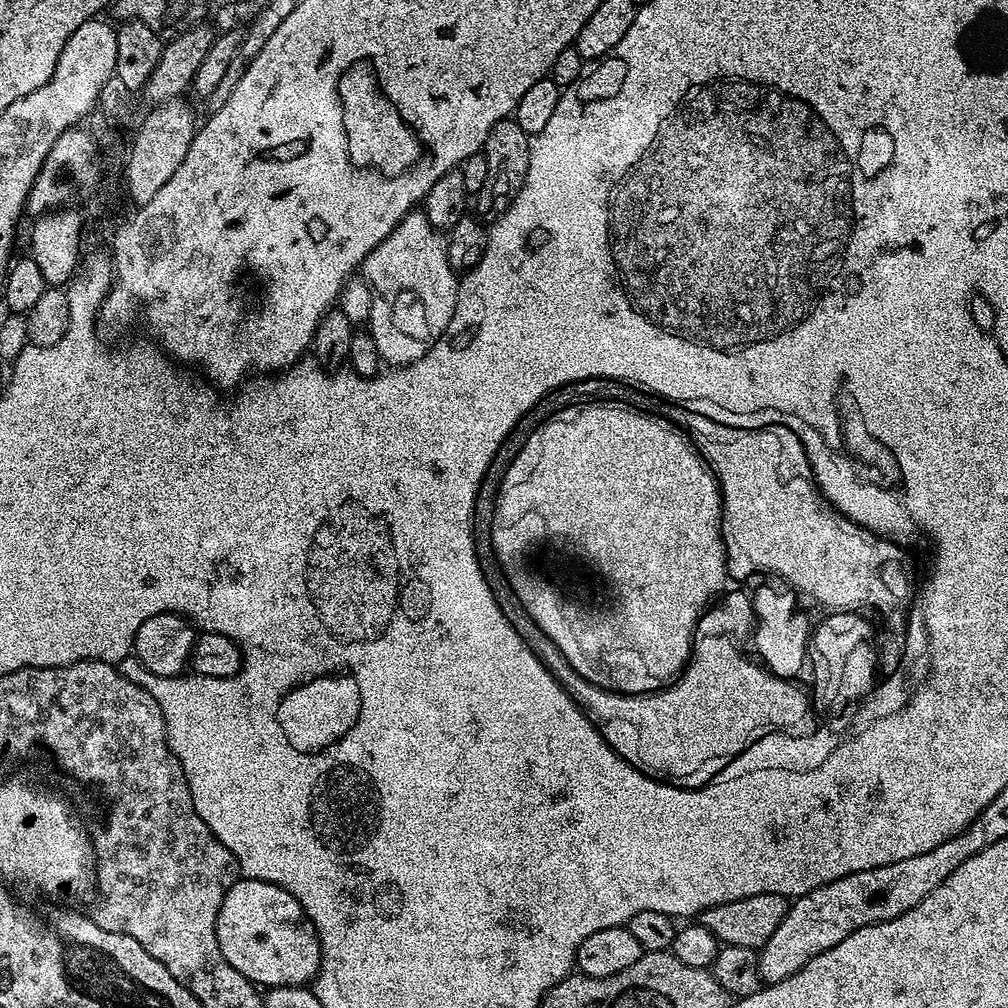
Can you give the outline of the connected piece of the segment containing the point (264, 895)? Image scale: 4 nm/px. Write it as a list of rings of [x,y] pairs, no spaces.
[[[237,879],[236,884],[224,893],[222,910],[218,910],[216,933],[226,962],[261,989],[299,988],[316,979],[316,972],[320,969],[320,939],[298,898],[282,886],[261,880]]]

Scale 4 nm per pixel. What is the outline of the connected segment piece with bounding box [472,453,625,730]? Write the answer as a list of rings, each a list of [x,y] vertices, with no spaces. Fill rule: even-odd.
[[[495,453],[480,483],[480,489],[476,495],[474,514],[472,515],[472,537],[475,543],[479,542],[479,540],[484,540],[484,552],[476,552],[476,557],[480,559],[480,569],[484,575],[484,580],[492,587],[492,593],[502,610],[502,614],[514,626],[514,630],[520,635],[522,642],[526,642],[528,649],[548,667],[548,671],[568,691],[568,694],[574,695],[575,698],[579,699],[584,709],[586,709],[586,714],[596,716],[594,725],[598,726],[599,730],[603,730],[608,728],[608,724],[612,724],[612,712],[608,712],[608,700],[621,700],[625,694],[622,692],[609,692],[607,688],[600,688],[596,684],[591,684],[589,680],[582,678],[582,674],[578,674],[578,670],[574,670],[574,666],[570,666],[570,662],[566,662],[566,654],[562,654],[551,644],[545,632],[529,618],[528,613],[524,611],[524,607],[520,605],[520,600],[516,597],[515,592],[512,591],[509,581],[502,571],[502,565],[496,558],[496,550],[492,546],[492,519],[496,509],[496,496],[500,493],[500,483],[506,474],[508,464],[514,462],[515,457],[500,456]],[[477,504],[484,504],[484,536],[480,536],[480,507]]]

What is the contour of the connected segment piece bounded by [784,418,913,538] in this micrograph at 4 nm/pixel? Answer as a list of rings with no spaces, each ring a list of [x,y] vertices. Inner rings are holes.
[[[786,419],[784,424],[792,424],[800,436],[804,436],[804,450],[806,458],[812,471],[812,481],[816,483],[816,489],[825,501],[837,513],[840,513],[847,520],[855,522],[862,528],[867,528],[869,532],[875,533],[880,538],[901,538],[906,531],[913,528],[912,516],[909,505],[901,501],[898,497],[889,495],[879,488],[872,488],[872,485],[859,481],[856,472],[852,472],[852,464],[844,460],[841,456],[836,456],[836,452],[828,452],[828,444],[812,432],[812,428],[804,428],[800,420]]]

